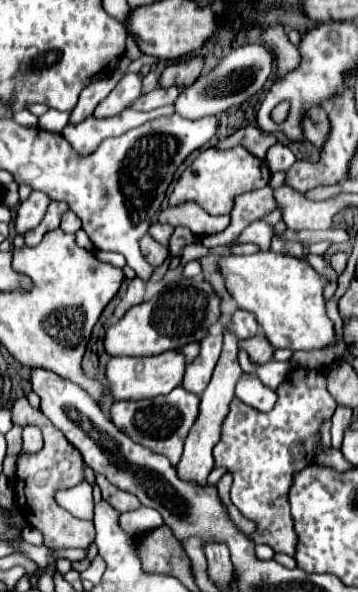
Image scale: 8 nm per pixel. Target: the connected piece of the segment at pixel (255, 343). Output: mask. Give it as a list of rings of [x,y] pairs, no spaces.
[[[257,333],[255,337],[251,339],[245,339],[243,343],[243,349],[249,353],[249,359],[255,363],[255,365],[265,365],[273,359],[273,353],[275,349],[271,347],[269,339],[263,335],[263,333]]]

